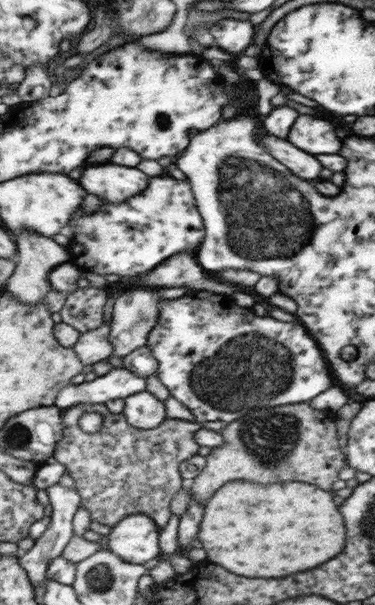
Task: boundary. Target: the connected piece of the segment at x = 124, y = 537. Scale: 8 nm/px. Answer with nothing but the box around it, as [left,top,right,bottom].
[106,512,159,564]

